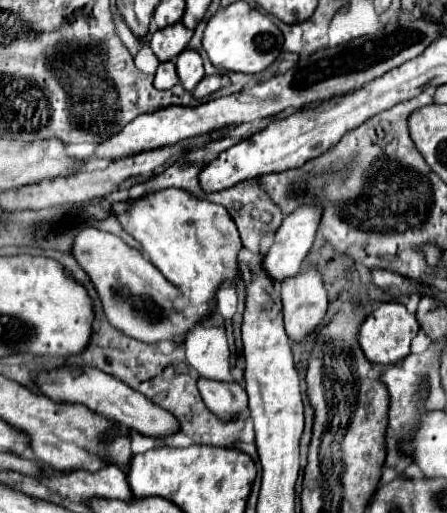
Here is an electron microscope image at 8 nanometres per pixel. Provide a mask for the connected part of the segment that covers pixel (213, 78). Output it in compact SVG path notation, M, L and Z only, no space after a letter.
M205 75L199 85L193 89L193 97L197 99L203 99L203 97L209 97L211 93L215 93L217 89L225 87L229 83L229 77L227 75Z

